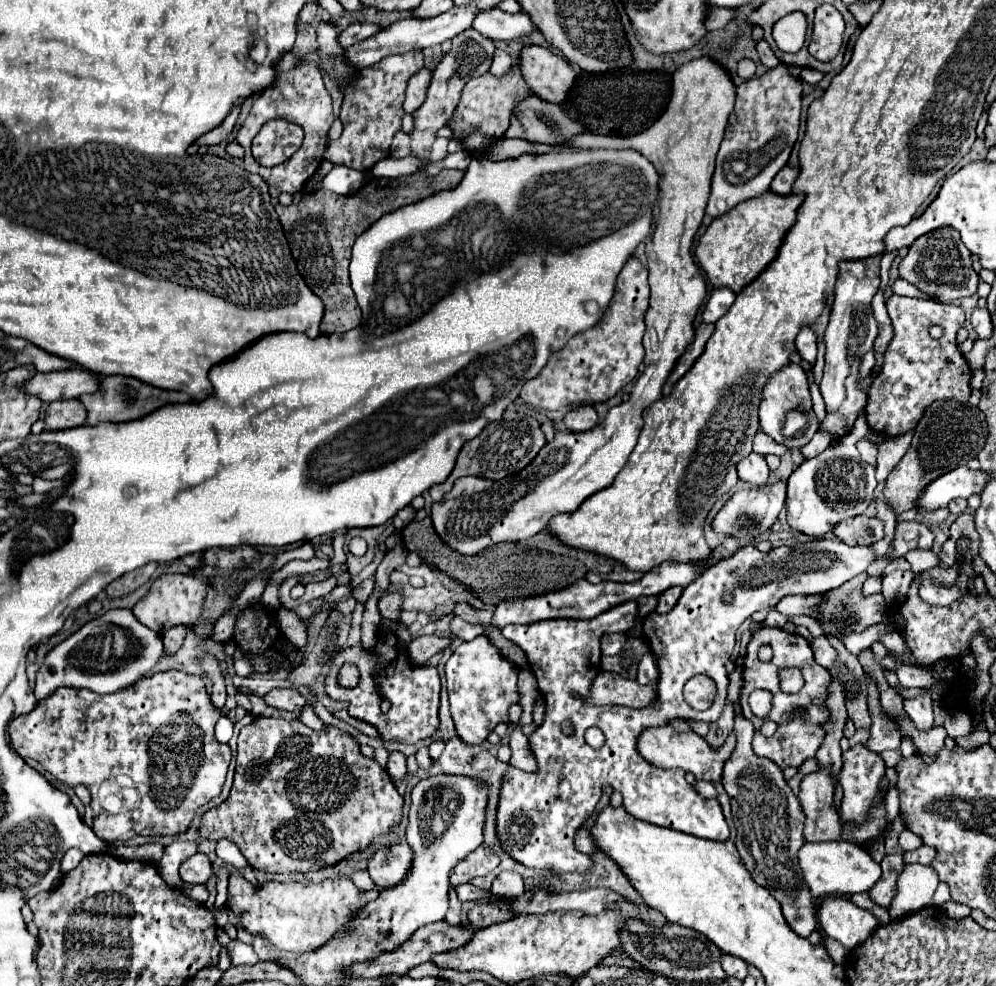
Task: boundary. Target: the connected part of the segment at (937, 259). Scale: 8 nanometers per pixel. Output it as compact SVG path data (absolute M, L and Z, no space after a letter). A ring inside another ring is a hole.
M953 228L933 230L913 242L907 256L899 264L899 276L937 302L951 302L955 298L973 296L979 284L979 276L971 268L971 252L965 248L957 230Z

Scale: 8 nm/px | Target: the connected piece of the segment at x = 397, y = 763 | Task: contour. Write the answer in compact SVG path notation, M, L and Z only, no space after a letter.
M391 752L387 762L387 774L391 780L403 780L407 776L407 758L401 752Z

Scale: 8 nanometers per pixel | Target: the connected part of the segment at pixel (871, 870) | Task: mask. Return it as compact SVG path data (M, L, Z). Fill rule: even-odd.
M841 840L805 842L797 856L799 856L799 868L803 872L803 878L815 898L865 892L871 890L873 884L881 878L881 866L863 848L851 842L841 842Z

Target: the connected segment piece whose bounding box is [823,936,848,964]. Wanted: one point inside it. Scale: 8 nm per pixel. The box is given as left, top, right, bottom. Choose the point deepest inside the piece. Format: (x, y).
(835, 949)

